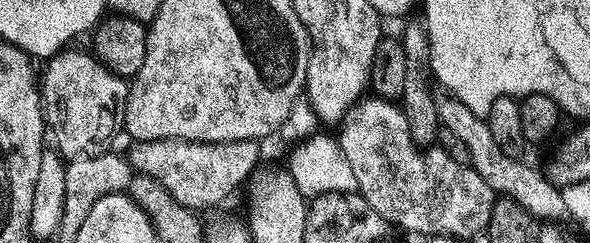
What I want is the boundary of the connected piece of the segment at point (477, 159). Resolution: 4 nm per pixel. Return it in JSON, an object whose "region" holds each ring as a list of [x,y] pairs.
{"region":[[[444,95],[437,96],[437,109],[443,127],[451,130],[465,143],[469,164],[481,175],[483,182],[487,182],[487,186],[493,188],[498,197],[519,202],[523,210],[527,210],[541,222],[561,222],[561,219],[569,216],[561,189],[545,177],[544,171],[537,169],[536,172],[531,165],[524,164],[524,159],[503,154],[503,150],[499,150],[499,142],[495,142],[495,137],[491,135],[488,119],[473,114],[456,96]]]}

